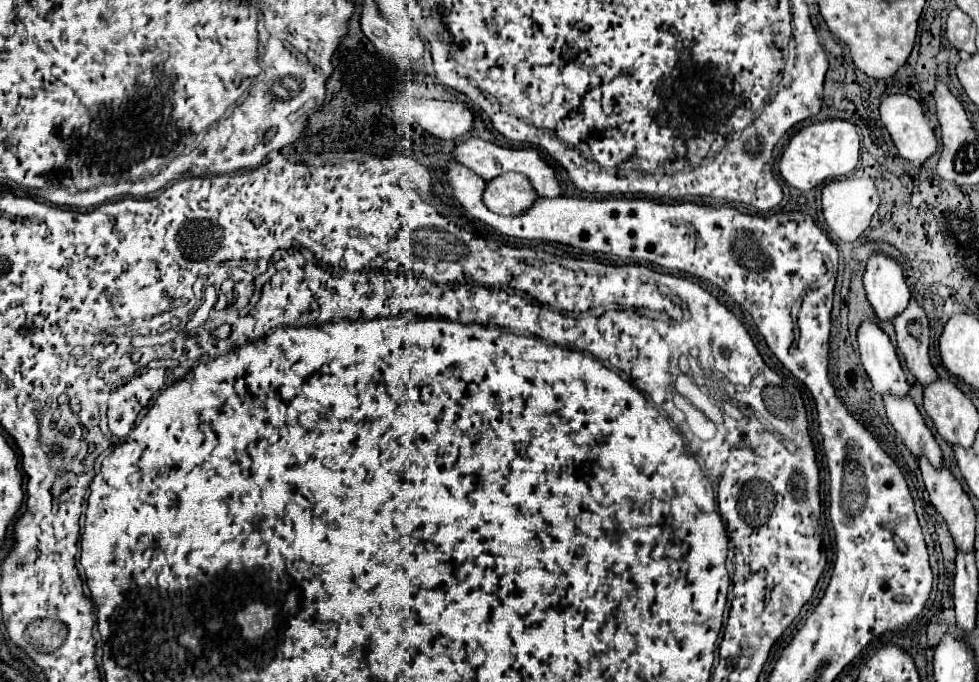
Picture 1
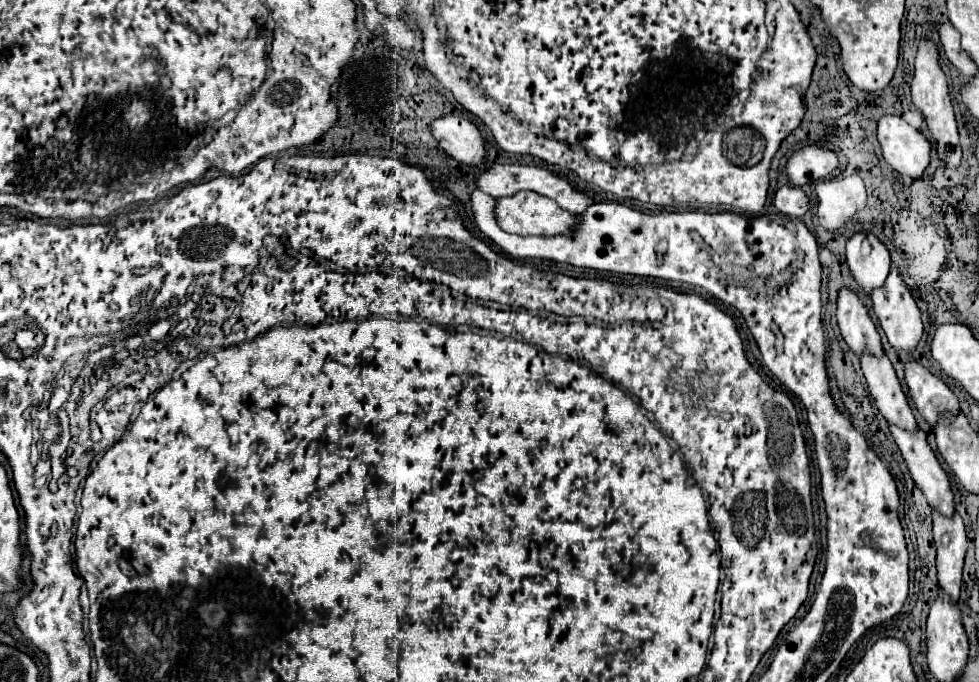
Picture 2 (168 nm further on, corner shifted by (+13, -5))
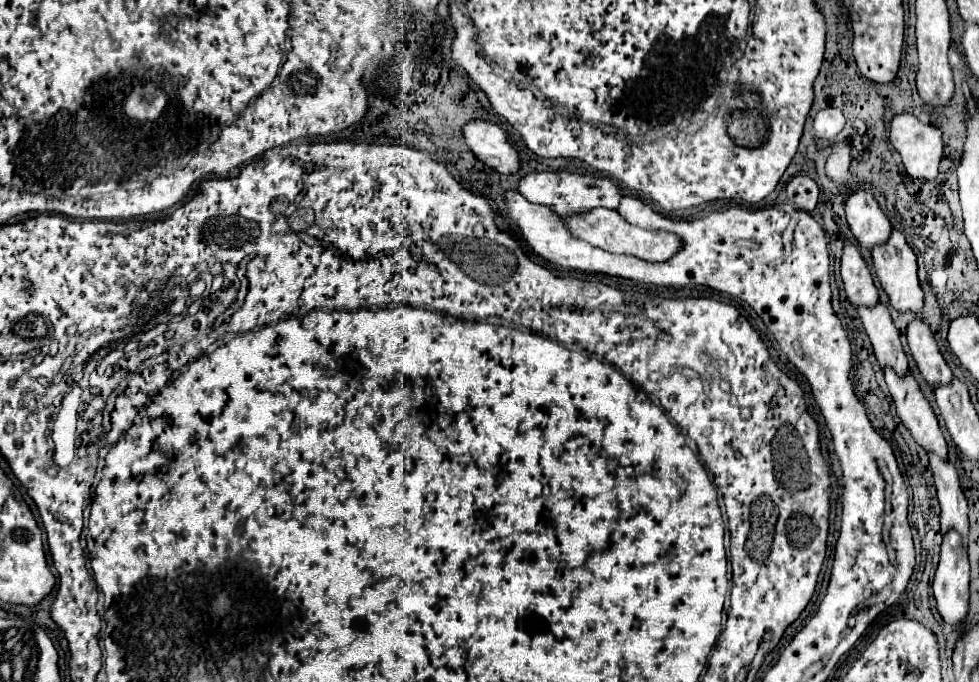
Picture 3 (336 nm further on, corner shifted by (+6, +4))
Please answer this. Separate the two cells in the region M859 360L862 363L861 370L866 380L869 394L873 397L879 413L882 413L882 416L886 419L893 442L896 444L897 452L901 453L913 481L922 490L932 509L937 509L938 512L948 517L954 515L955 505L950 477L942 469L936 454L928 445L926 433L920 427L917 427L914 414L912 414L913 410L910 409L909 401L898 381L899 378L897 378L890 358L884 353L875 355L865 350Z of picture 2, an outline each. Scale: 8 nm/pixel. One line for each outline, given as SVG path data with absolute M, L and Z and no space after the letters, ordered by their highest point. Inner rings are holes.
M863 351L859 357L862 372L867 383L869 394L875 401L879 413L886 419L888 425L896 425L906 431L917 428L913 410L905 392L898 381L896 371L887 354L875 355Z
M889 425L889 430L897 447L897 452L901 453L907 469L910 472L913 481L919 486L920 490L926 496L930 507L937 509L943 515L950 516L955 513L955 505L953 500L953 492L951 490L950 477L940 466L940 462L932 448L928 445L926 433L915 428L914 431L906 431L896 425Z

